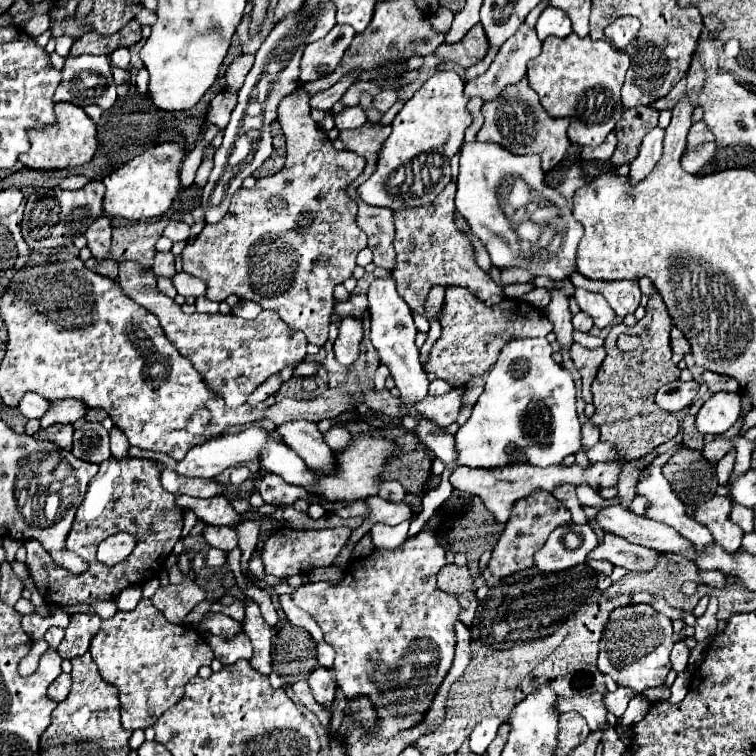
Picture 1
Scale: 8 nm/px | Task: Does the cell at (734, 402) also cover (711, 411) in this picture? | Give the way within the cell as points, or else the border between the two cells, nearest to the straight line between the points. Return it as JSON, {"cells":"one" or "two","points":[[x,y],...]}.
{"cells":"one","points":[[723,404]]}

